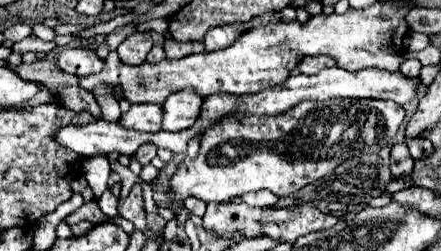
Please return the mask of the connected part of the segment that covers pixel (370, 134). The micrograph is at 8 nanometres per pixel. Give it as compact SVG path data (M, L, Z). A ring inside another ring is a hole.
M328 99L328 101L304 101L304 103L298 103L292 111L284 111L284 115L264 115L264 117L256 117L256 115L242 115L240 119L220 119L220 123L212 129L208 129L202 137L202 145L200 145L200 153L196 159L184 159L182 163L178 163L176 167L176 173L172 175L172 179L168 181L168 189L170 189L170 201L186 201L188 197L196 197L200 201L206 201L206 203L224 203L224 201L230 201L232 197L240 197L248 191L260 191L260 189L268 189L272 191L274 195L278 197L288 197L296 191L300 191L302 187L306 187L308 183L332 173L344 159L348 157L354 157L354 155L362 155L362 153L372 153L372 151L380 151L382 147L390 145L400 123L404 119L404 109L396 103L390 103L390 101L378 101L378 99Z

